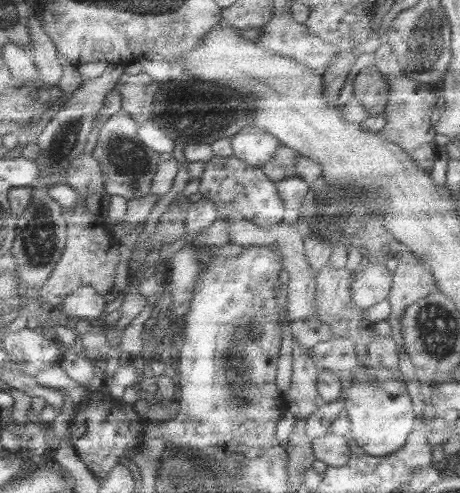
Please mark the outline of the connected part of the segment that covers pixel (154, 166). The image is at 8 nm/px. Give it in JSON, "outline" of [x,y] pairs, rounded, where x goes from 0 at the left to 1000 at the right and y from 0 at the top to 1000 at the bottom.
{"outline":[[[267,227],[246,235],[228,260],[220,264],[220,276],[211,284],[211,296],[202,304],[202,316],[224,333],[224,349],[233,361],[233,394],[237,398],[263,398],[272,406],[298,406],[328,394],[337,357],[354,333],[341,308],[324,304],[298,276],[298,252],[285,247],[285,239]]]}

